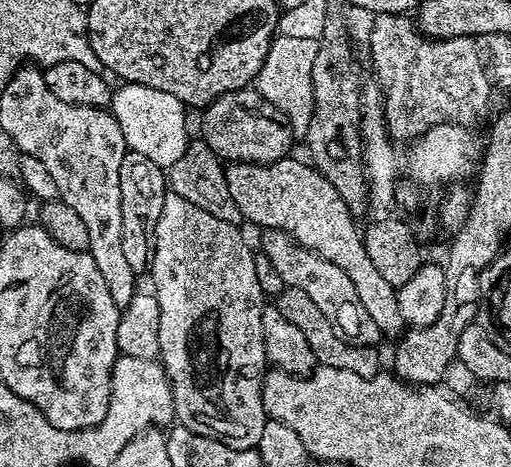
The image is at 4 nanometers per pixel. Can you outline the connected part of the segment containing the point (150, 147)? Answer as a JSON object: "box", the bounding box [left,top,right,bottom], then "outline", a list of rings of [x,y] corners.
{"box":[109,83,189,169],"outline":[[[122,83],[110,95],[109,111],[116,118],[126,147],[144,154],[160,168],[169,169],[183,156],[189,141],[187,134],[187,106],[177,96],[139,83]]]}

